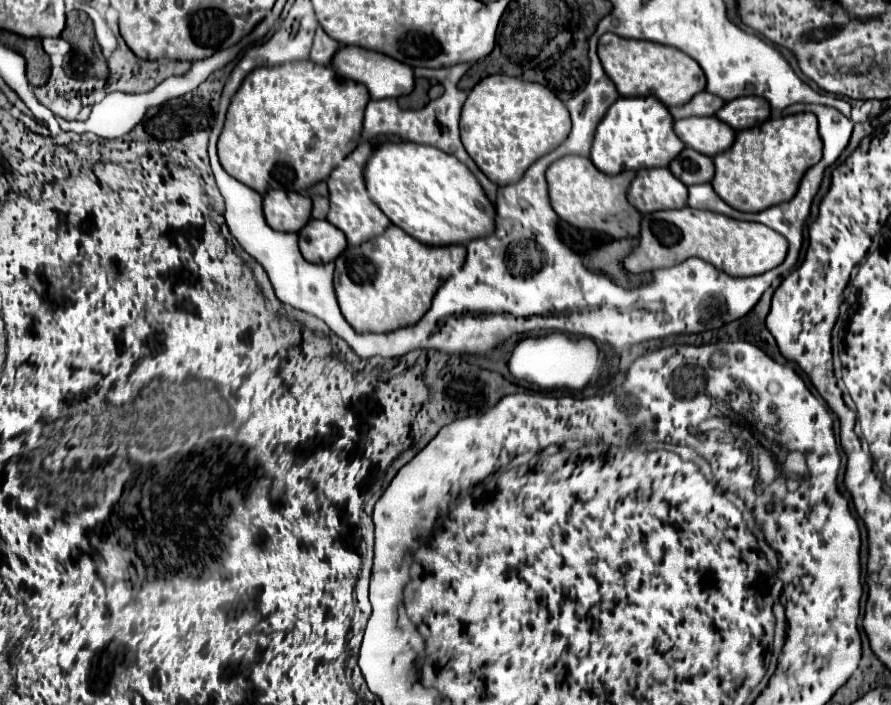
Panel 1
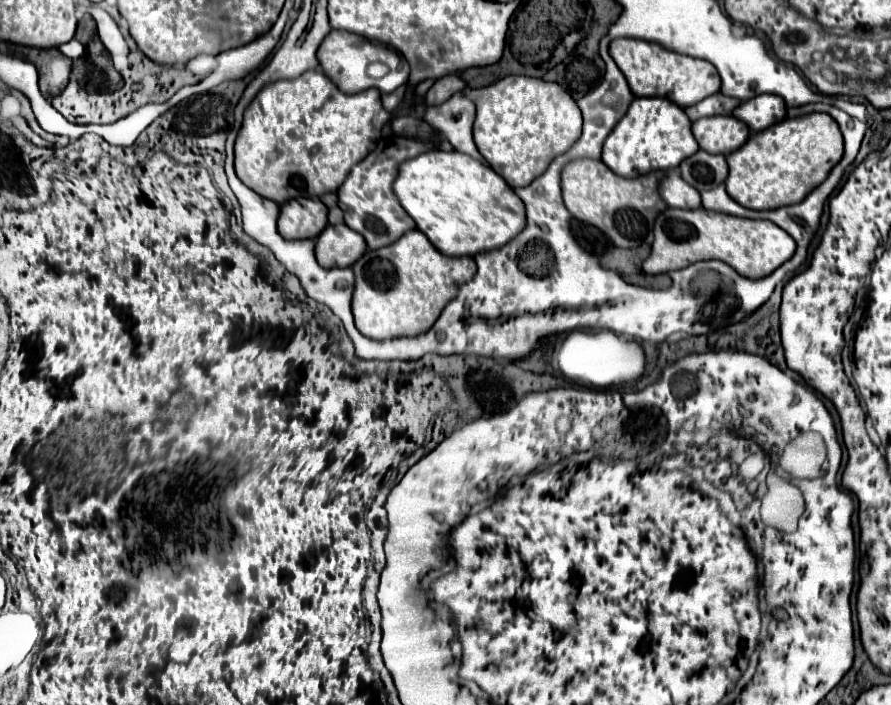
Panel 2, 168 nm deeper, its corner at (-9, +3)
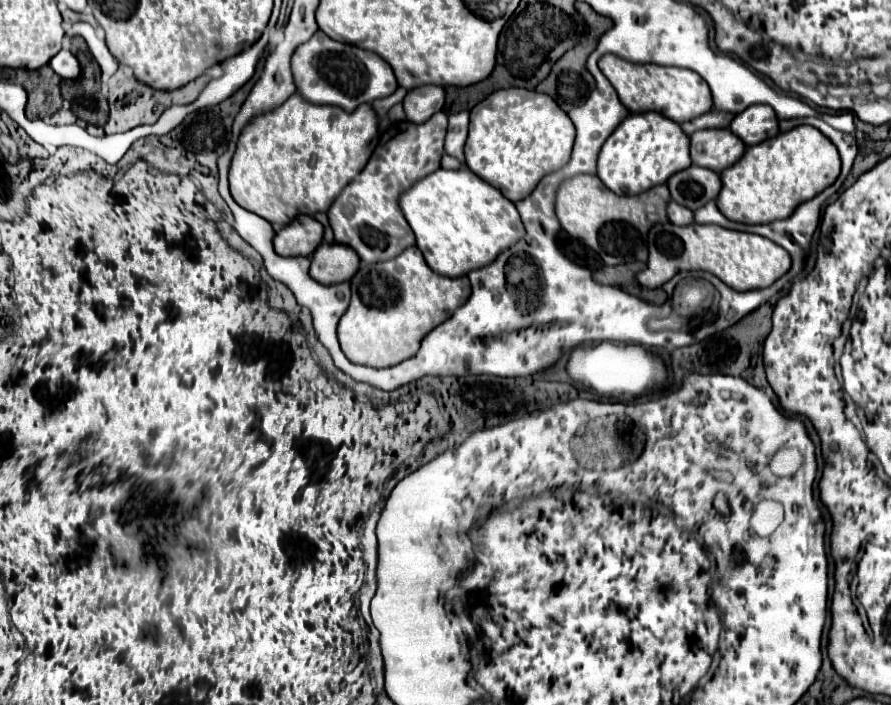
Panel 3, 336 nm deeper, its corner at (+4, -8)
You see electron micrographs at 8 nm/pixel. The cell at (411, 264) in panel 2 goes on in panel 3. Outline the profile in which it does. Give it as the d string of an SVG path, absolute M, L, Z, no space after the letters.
M411 246L385 262L363 262L351 278L351 304L339 320L337 332L341 348L355 364L373 368L395 366L401 360L415 356L421 338L447 320L469 294L471 286L467 276L449 278L433 272L417 246Z

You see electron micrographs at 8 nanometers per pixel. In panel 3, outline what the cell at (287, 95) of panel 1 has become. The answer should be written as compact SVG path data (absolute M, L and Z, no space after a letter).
M291 94L273 112L265 112L249 120L243 128L237 150L229 166L229 188L233 200L271 224L285 226L299 214L313 216L315 212L327 212L333 198L361 172L367 164L377 136L377 114L371 104L361 104L353 112L345 112L337 106L319 106L307 102L301 94Z

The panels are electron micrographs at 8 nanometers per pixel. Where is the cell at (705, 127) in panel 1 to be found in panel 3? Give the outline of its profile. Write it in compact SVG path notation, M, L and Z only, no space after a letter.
M729 128L697 130L691 134L689 140L691 140L693 164L707 166L709 170L715 170L715 172L729 168L745 152L743 140L733 136L733 132L729 132Z

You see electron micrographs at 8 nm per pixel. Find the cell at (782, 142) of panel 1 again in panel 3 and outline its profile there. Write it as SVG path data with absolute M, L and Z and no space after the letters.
M797 126L789 132L749 146L741 160L725 168L719 176L723 188L717 196L717 208L733 222L765 224L789 218L793 210L817 196L835 182L841 160L835 144L813 126Z

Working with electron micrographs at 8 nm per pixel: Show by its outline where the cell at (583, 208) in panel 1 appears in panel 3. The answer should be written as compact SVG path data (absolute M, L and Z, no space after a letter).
M577 174L563 180L557 188L555 214L567 234L593 248L605 264L617 266L635 260L647 260L647 232L653 224L663 222L665 206L671 200L665 184L637 196L617 196L595 174Z

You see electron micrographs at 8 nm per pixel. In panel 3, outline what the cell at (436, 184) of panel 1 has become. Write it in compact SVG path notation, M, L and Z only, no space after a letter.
M469 168L435 170L401 192L399 208L411 226L429 268L451 278L487 266L501 250L525 236L515 204L501 196L497 188L477 178Z

